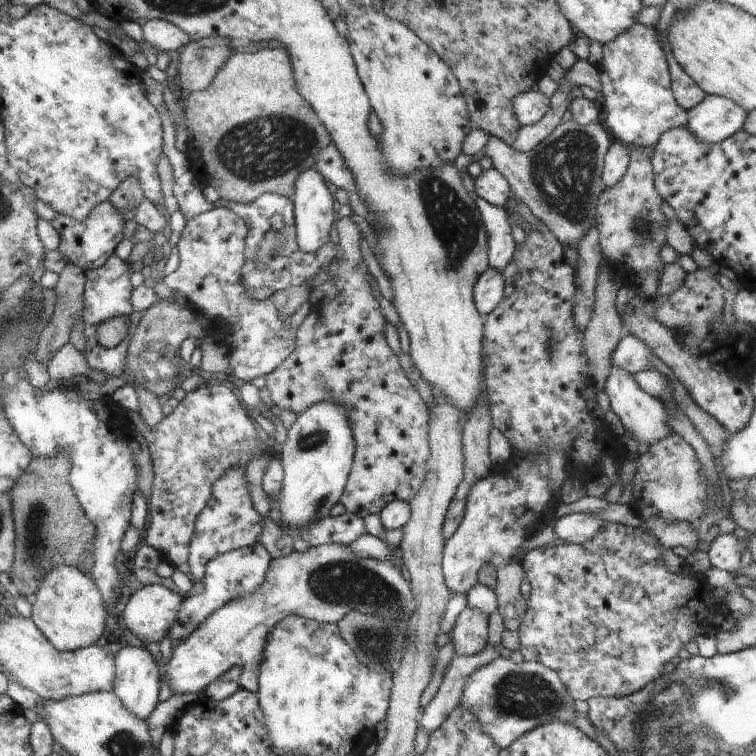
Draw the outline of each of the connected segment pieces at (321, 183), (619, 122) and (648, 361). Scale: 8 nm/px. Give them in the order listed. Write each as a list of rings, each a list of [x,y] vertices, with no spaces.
[[[314,168],[305,170],[296,182],[296,193],[293,198],[293,214],[295,220],[296,242],[300,250],[312,253],[320,250],[329,242],[330,230],[334,222],[334,193],[333,188],[325,178]]]
[[[635,23],[626,33],[603,45],[598,76],[602,82],[599,102],[603,117],[614,138],[626,146],[653,148],[668,128],[688,122],[687,111],[678,104],[671,90],[666,56],[659,43],[657,26]]]
[[[624,333],[612,352],[612,364],[633,375],[638,371],[648,371],[648,368],[653,365],[660,367],[658,359],[646,343],[627,333]]]

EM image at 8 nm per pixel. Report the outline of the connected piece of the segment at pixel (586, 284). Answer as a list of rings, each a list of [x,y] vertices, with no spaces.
[[[592,224],[578,240],[577,251],[578,286],[582,286],[582,294],[578,294],[578,322],[582,322],[582,330],[585,330],[595,302],[599,266],[604,260],[596,224]]]

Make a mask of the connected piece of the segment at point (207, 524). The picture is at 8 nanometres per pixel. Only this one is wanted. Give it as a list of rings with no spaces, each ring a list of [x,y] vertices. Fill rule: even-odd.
[[[232,468],[214,484],[214,494],[209,505],[198,518],[197,533],[191,546],[190,566],[195,582],[204,582],[210,562],[224,553],[240,550],[260,540],[264,528],[263,517],[252,504],[245,470]]]

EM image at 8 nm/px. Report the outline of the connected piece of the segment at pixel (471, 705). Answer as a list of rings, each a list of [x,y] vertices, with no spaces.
[[[500,657],[492,660],[486,668],[476,670],[468,678],[470,680],[464,686],[464,694],[458,706],[476,714],[482,730],[494,738],[494,744],[500,751],[509,748],[514,741],[541,724],[546,724],[546,721],[574,725],[575,718],[580,713],[557,671],[539,662],[525,660],[514,663],[512,659]]]

